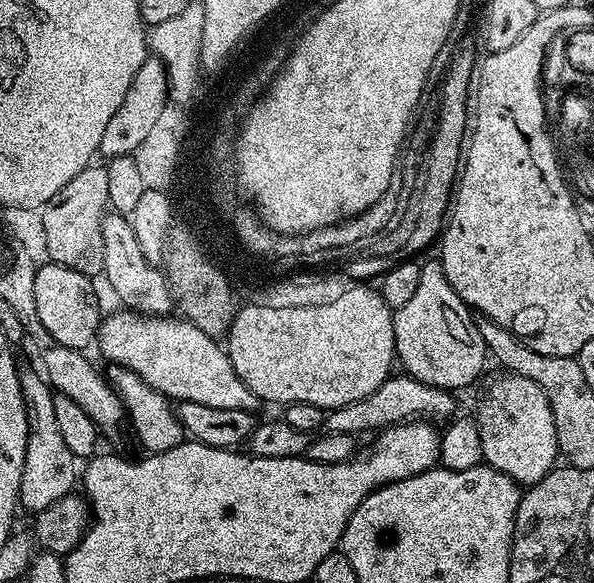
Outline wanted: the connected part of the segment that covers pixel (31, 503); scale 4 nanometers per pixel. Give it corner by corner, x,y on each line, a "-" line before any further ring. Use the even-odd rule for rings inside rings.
24,370
20,374
20,386
22,398
26,402
28,437
18,504
23,511
25,508
29,514
35,514
46,510
48,506
54,506
58,498
73,495
75,488
72,487
78,484
78,458
70,454
66,441
62,439
54,411
54,389
48,380
39,371

